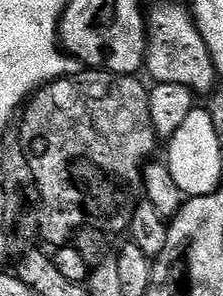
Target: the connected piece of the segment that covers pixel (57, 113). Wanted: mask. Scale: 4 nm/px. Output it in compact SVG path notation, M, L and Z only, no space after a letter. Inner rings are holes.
M85 68L76 76L55 78L52 82L45 83L32 95L31 101L24 107L25 126L27 129L33 130L33 135L27 138L27 153L33 173L33 182L41 197L41 238L44 241L49 241L50 247L56 248L66 245L76 235L77 231L85 229L86 226L101 230L106 236L121 233L124 235L128 231L138 203L143 198L143 175L147 160L154 157L153 149L159 145L157 130L151 120L149 90L139 79L140 77L131 74L113 74L104 68Z

